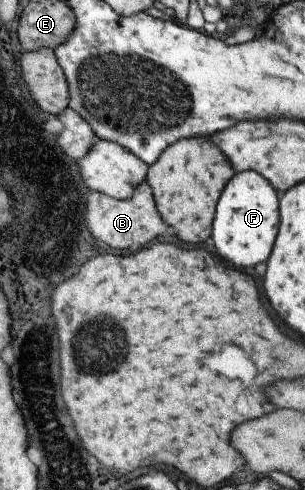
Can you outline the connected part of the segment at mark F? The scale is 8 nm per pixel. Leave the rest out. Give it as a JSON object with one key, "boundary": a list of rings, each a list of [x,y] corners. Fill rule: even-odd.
{"boundary":[[[257,171],[239,172],[229,180],[217,200],[211,241],[217,255],[233,267],[247,269],[267,261],[279,233],[279,199],[277,191]]]}

